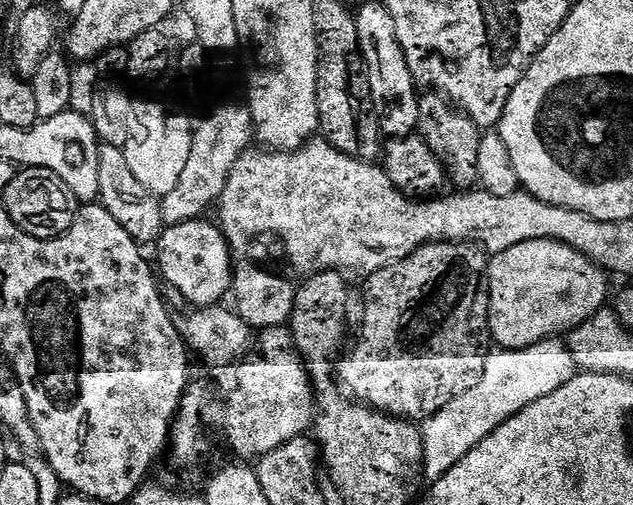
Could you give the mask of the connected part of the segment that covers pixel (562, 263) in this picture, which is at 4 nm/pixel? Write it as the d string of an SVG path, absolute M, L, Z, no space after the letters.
M525 240L525 244L513 244L513 248L505 248L505 252L490 259L487 268L487 287L491 297L489 324L494 345L505 350L524 350L538 342L576 330L582 322L608 305L607 278L608 271L557 240Z

